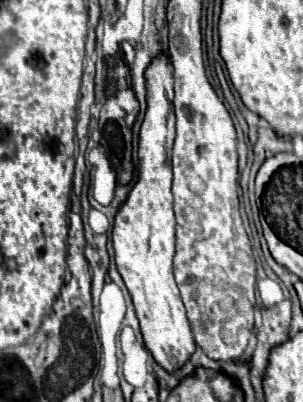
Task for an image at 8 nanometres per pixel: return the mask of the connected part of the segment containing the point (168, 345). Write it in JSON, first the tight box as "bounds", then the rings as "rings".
{"bounds":[113,52,195,372],"rings":[[[161,52],[145,68],[147,112],[139,130],[139,178],[127,200],[119,206],[113,224],[117,270],[133,298],[147,350],[169,372],[179,368],[193,352],[195,340],[173,278],[175,214],[171,194],[171,148],[175,138],[173,68]]]}

